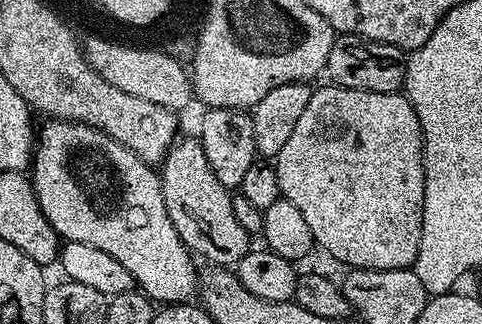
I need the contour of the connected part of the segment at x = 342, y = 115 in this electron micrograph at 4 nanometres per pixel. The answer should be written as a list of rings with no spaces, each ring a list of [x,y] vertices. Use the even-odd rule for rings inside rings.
[[[331,82],[328,88],[316,87],[309,98],[309,106],[301,113],[301,119],[293,134],[289,134],[289,142],[281,146],[281,150],[273,157],[273,167],[277,174],[279,195],[284,200],[293,202],[297,210],[313,230],[316,245],[324,248],[329,255],[351,268],[372,268],[373,270],[397,270],[398,268],[411,268],[419,253],[421,242],[421,226],[423,225],[423,203],[425,202],[425,174],[423,173],[423,131],[419,125],[417,114],[413,106],[407,101],[406,95],[399,92],[370,92],[356,88],[343,88]]]

